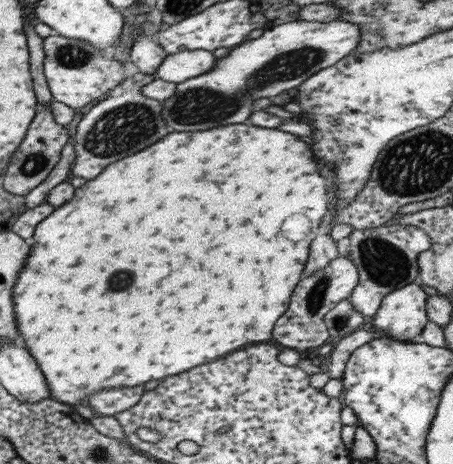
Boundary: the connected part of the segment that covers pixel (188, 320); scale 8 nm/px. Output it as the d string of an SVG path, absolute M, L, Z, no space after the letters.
M246 124L220 126L202 132L172 132L156 144L148 146L146 150L140 150L108 166L98 176L98 180L90 180L84 186L76 188L76 194L70 202L44 218L44 222L40 222L34 230L36 244L30 248L28 262L19 272L20 278L16 281L14 310L18 330L24 338L28 352L36 358L40 370L46 376L51 398L76 406L78 403L86 403L84 398L90 392L102 388L140 386L148 380L174 376L198 364L212 362L212 358L216 360L220 356L226 356L237 351L240 346L244 348L244 344L248 346L272 340L276 321L288 310L288 296L292 296L296 284L303 278L308 248L316 236L316 230L310 228L320 228L320 222L326 210L329 210L326 180L316 172L317 160L308 146L309 144L290 132Z

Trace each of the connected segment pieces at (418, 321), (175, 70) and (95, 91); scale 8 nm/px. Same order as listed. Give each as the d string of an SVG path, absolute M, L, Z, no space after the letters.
M412 282L400 287L400 290L390 292L382 300L380 308L376 311L376 317L374 317L373 324L378 331L386 332L385 337L390 337L397 341L415 342L420 340L420 334L429 320L426 304L428 296L422 287L423 285Z
M186 49L166 55L156 69L155 76L166 82L184 82L208 72L217 59L206 49Z
M56 33L44 38L44 74L54 100L70 108L84 108L98 101L106 92L116 88L126 79L124 65L113 58L105 58L104 52L85 40L68 38Z

